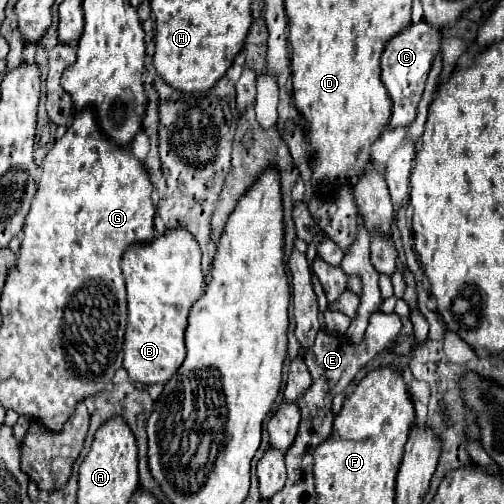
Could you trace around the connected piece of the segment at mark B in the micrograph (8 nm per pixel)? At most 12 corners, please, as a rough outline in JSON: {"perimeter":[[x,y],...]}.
{"perimeter":[[170,228],[122,256],[132,382],[186,358],[206,290],[198,240]]}

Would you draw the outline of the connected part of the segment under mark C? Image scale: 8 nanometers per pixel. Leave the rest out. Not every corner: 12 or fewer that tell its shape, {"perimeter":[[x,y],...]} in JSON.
{"perimeter":[[420,20],[382,52],[392,98],[386,128],[406,128],[440,50],[440,32]]}

